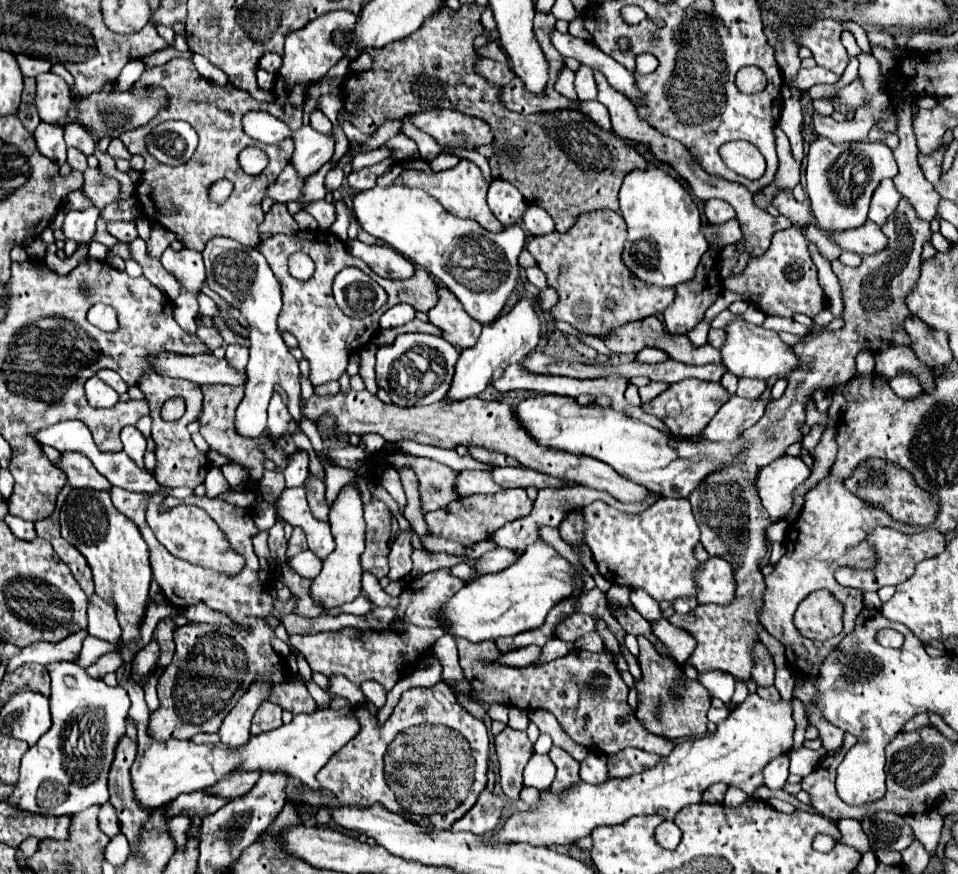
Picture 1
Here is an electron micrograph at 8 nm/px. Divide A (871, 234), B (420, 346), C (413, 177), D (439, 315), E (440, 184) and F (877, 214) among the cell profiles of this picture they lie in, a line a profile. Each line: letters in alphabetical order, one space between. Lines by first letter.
A
B
C E
D
F

